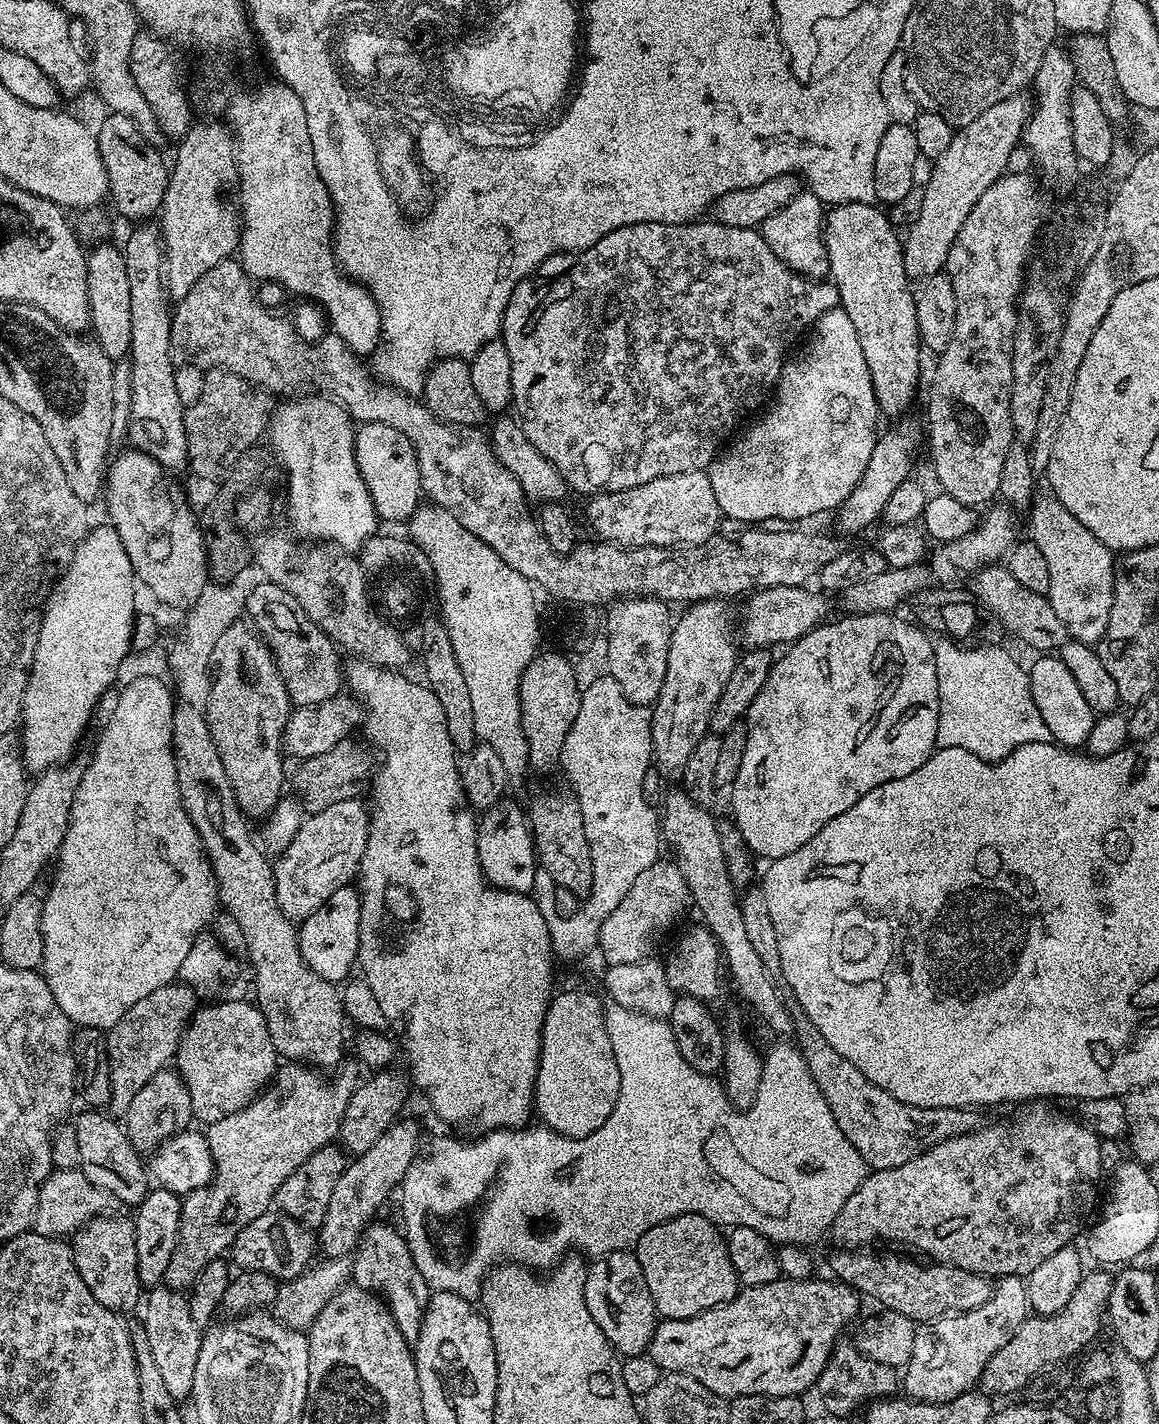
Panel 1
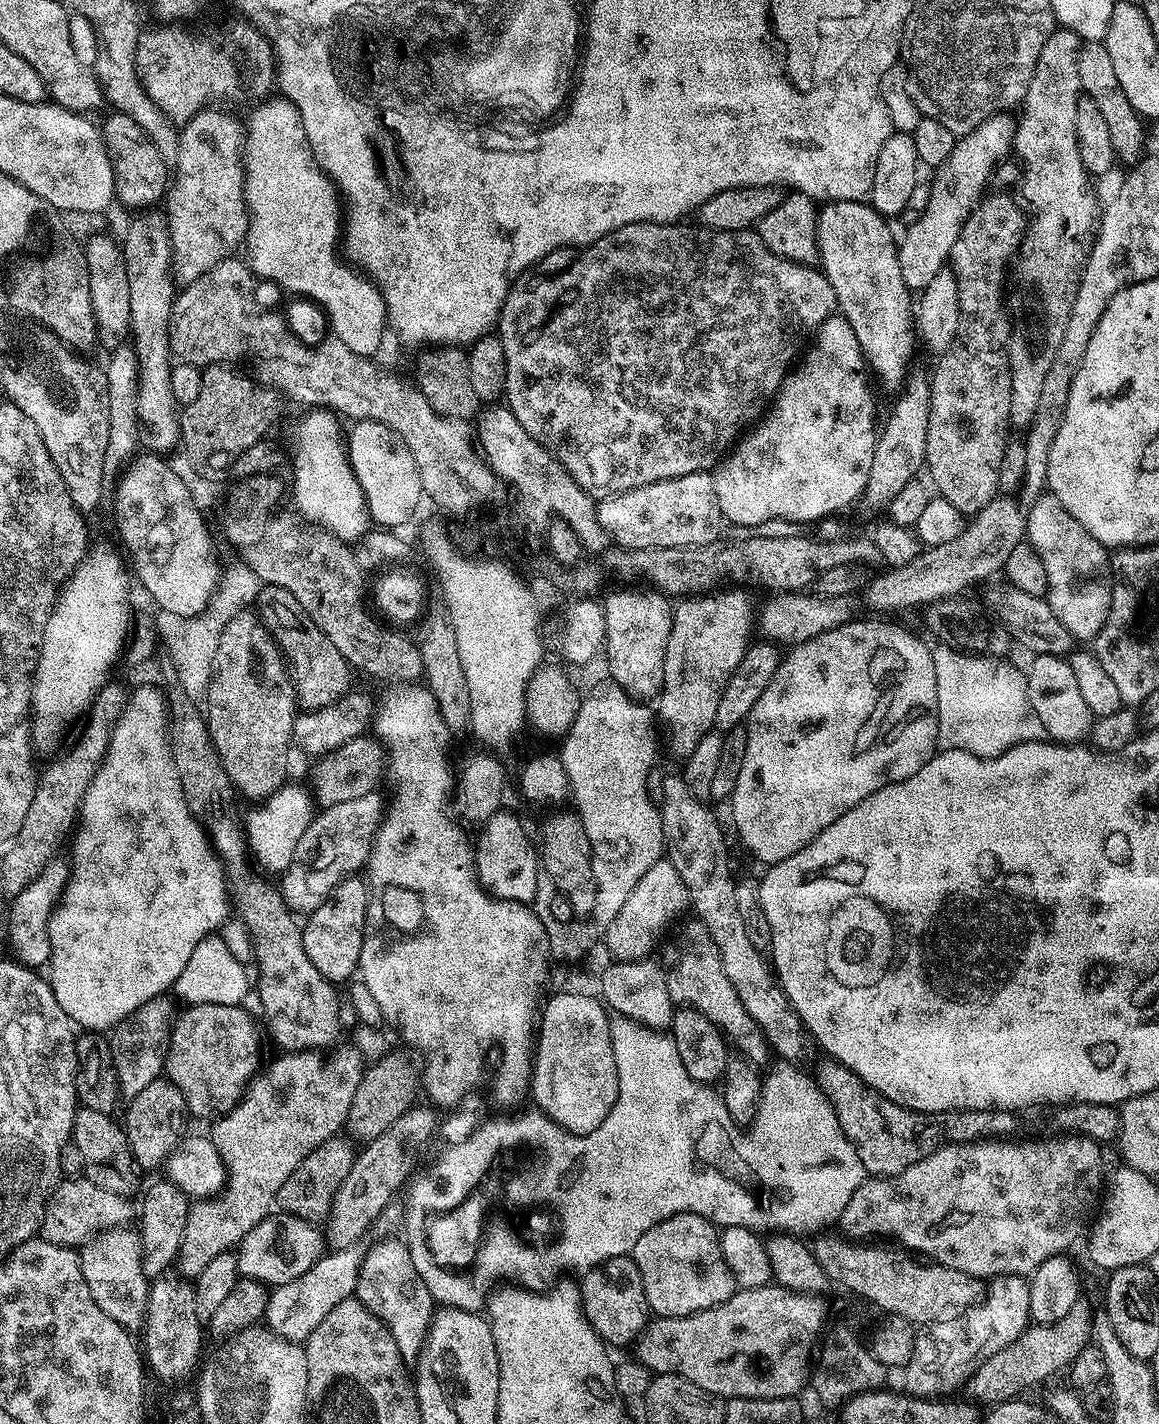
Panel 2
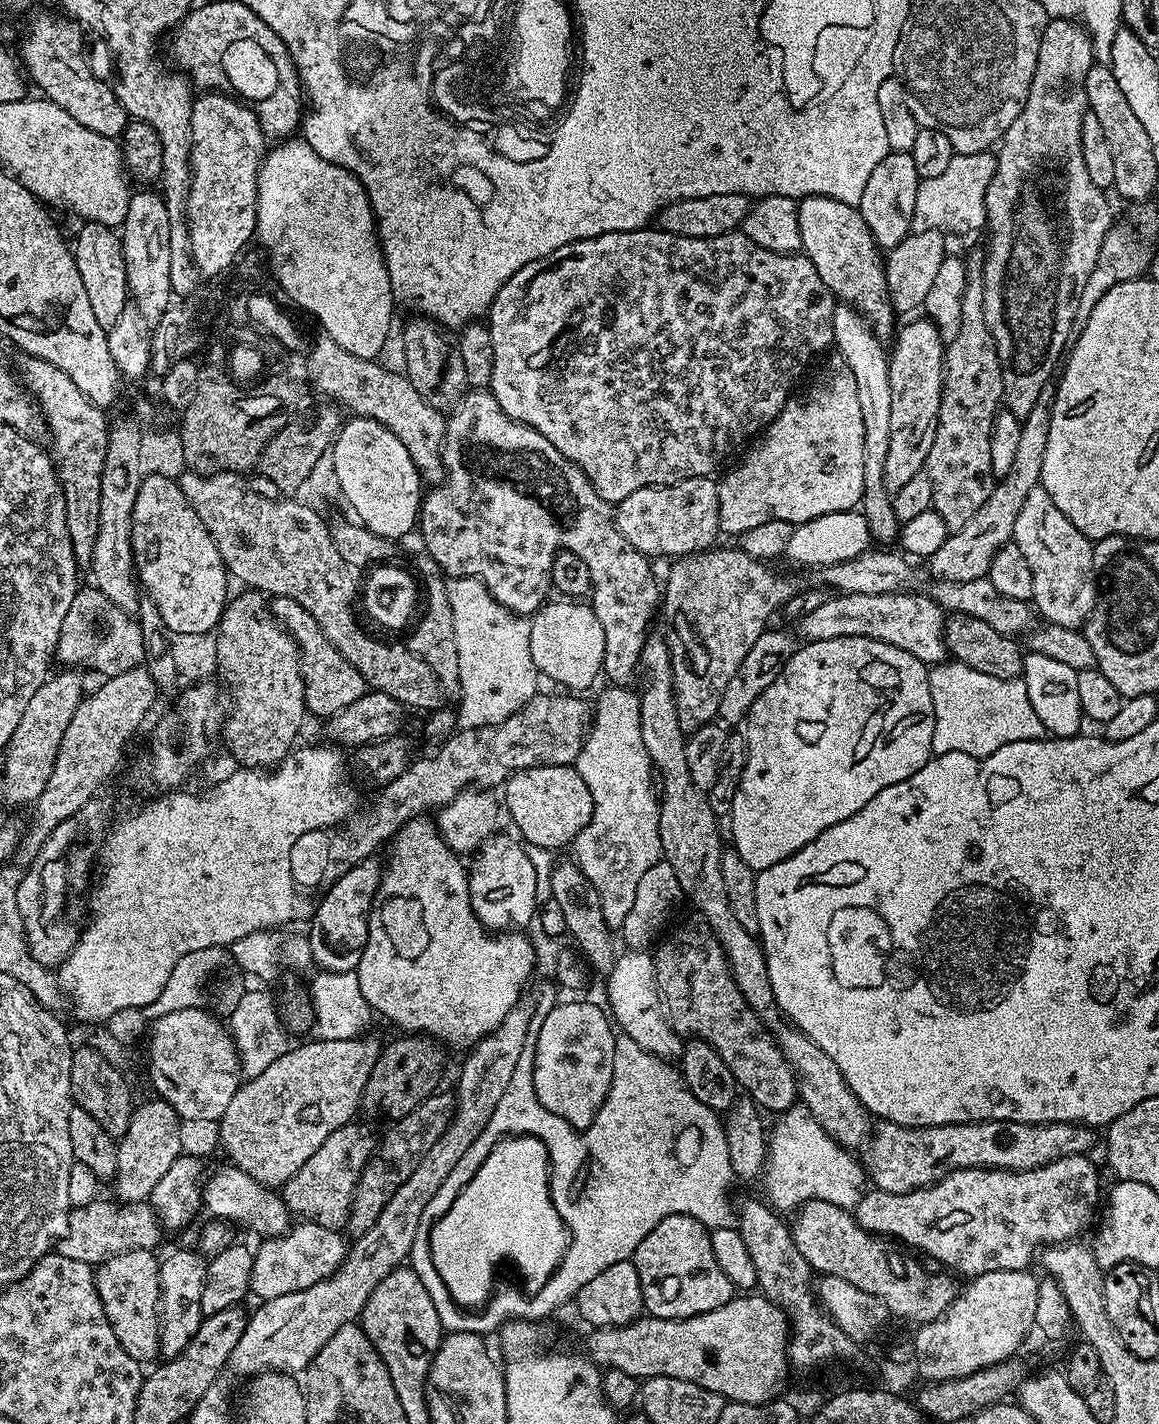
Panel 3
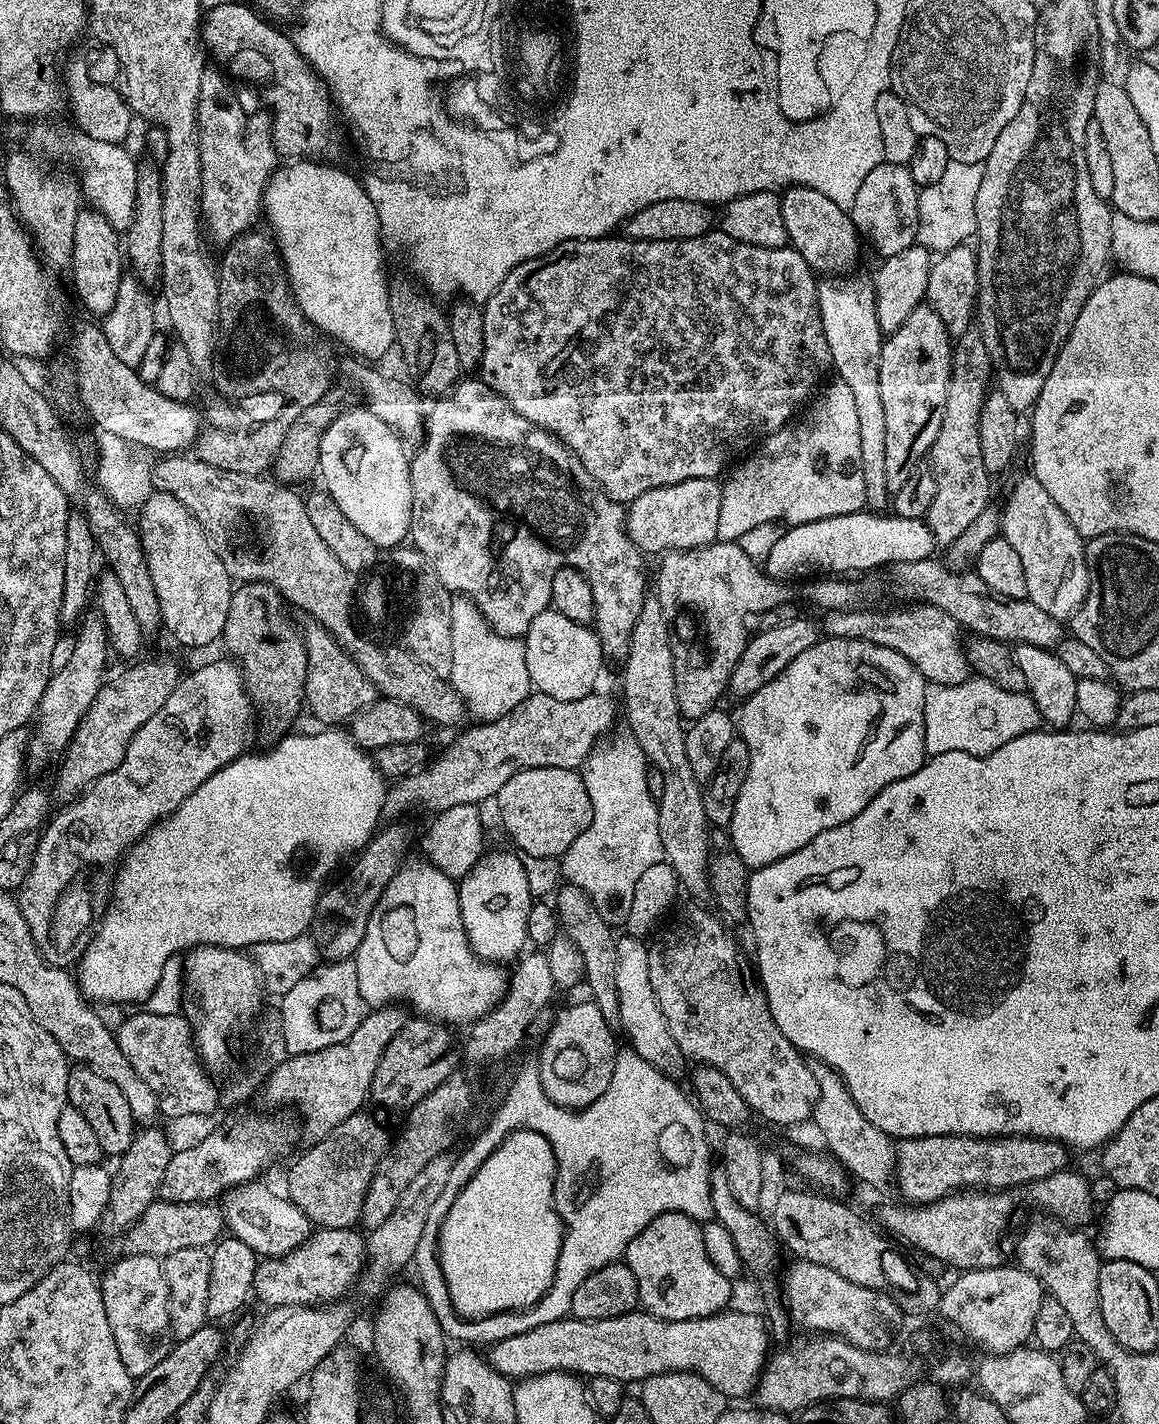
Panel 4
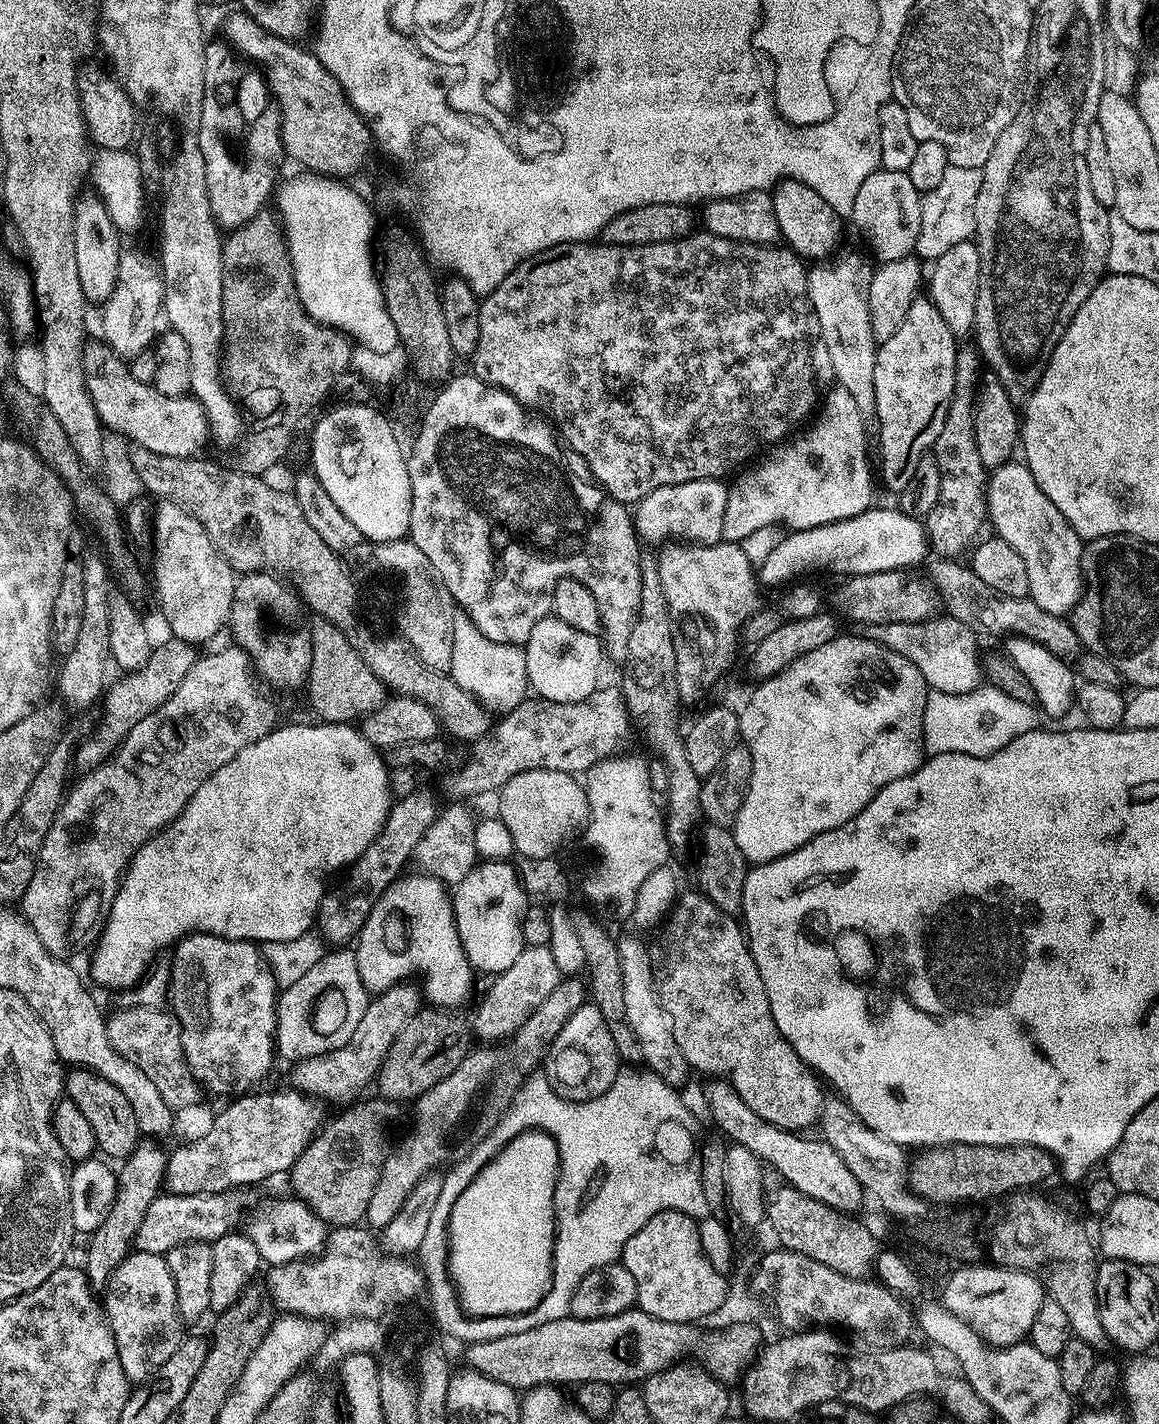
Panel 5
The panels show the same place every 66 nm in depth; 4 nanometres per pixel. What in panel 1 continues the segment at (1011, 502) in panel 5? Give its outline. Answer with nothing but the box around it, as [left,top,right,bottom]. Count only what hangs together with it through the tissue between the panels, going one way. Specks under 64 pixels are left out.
[1028,499,1117,646]

